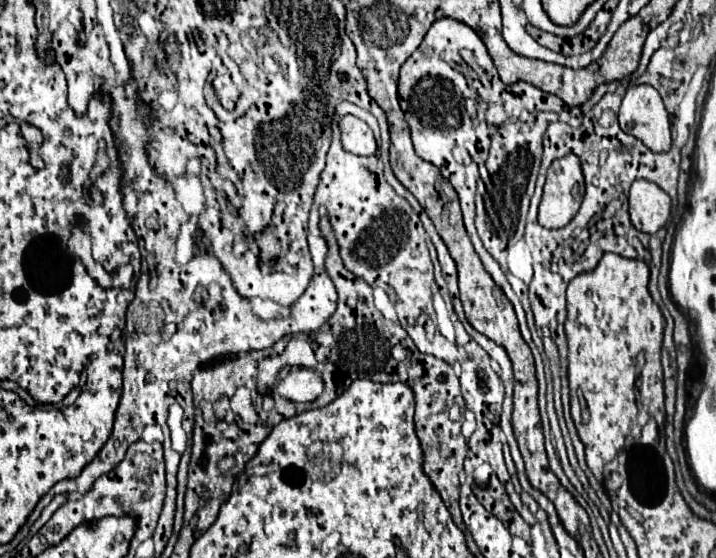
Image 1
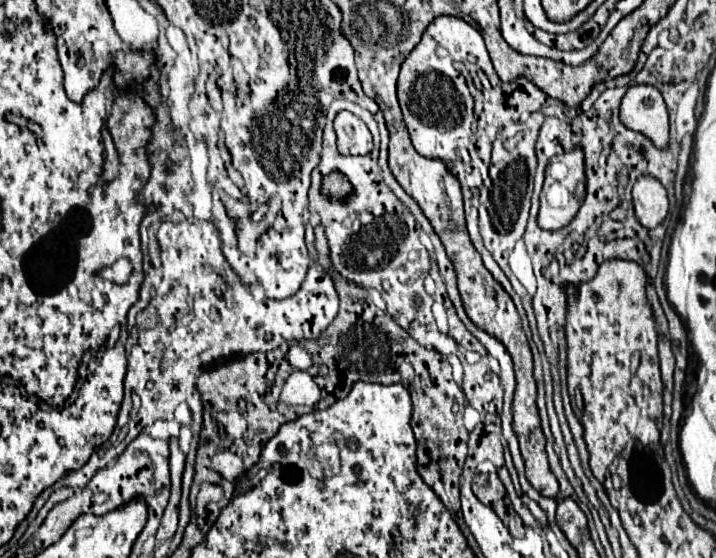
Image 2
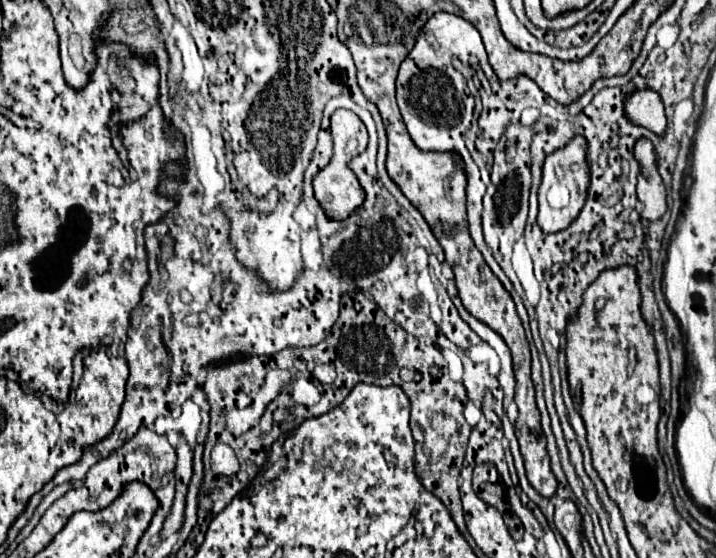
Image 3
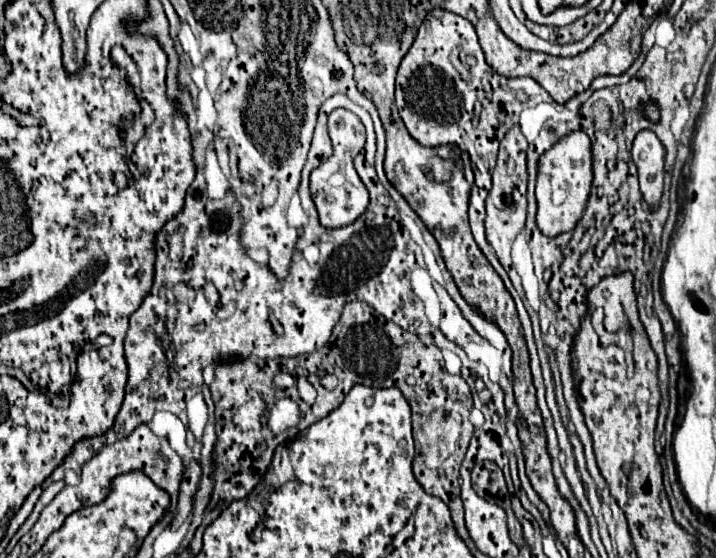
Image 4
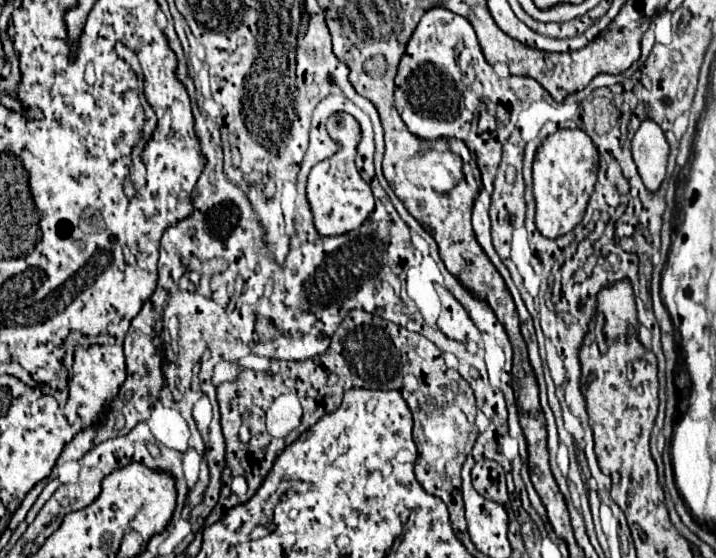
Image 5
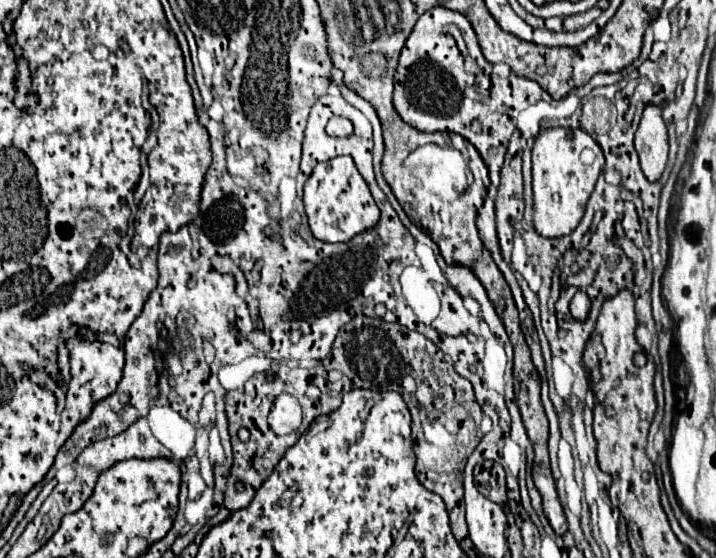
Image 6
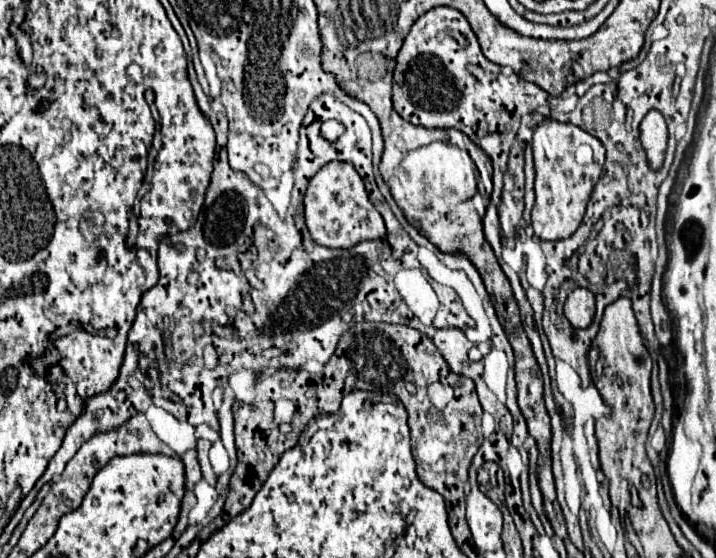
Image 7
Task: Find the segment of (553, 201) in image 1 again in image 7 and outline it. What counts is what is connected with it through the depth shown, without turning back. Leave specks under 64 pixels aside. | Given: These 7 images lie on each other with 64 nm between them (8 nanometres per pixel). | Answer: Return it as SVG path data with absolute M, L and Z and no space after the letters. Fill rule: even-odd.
M546 120L538 126L538 142L536 142L536 202L532 208L532 226L534 234L540 240L562 240L572 236L586 212L586 204L598 182L604 166L604 146L598 138L590 136L582 128L574 124L560 124L554 120ZM582 144L588 144L594 152L590 164L580 164L576 160L576 152Z

